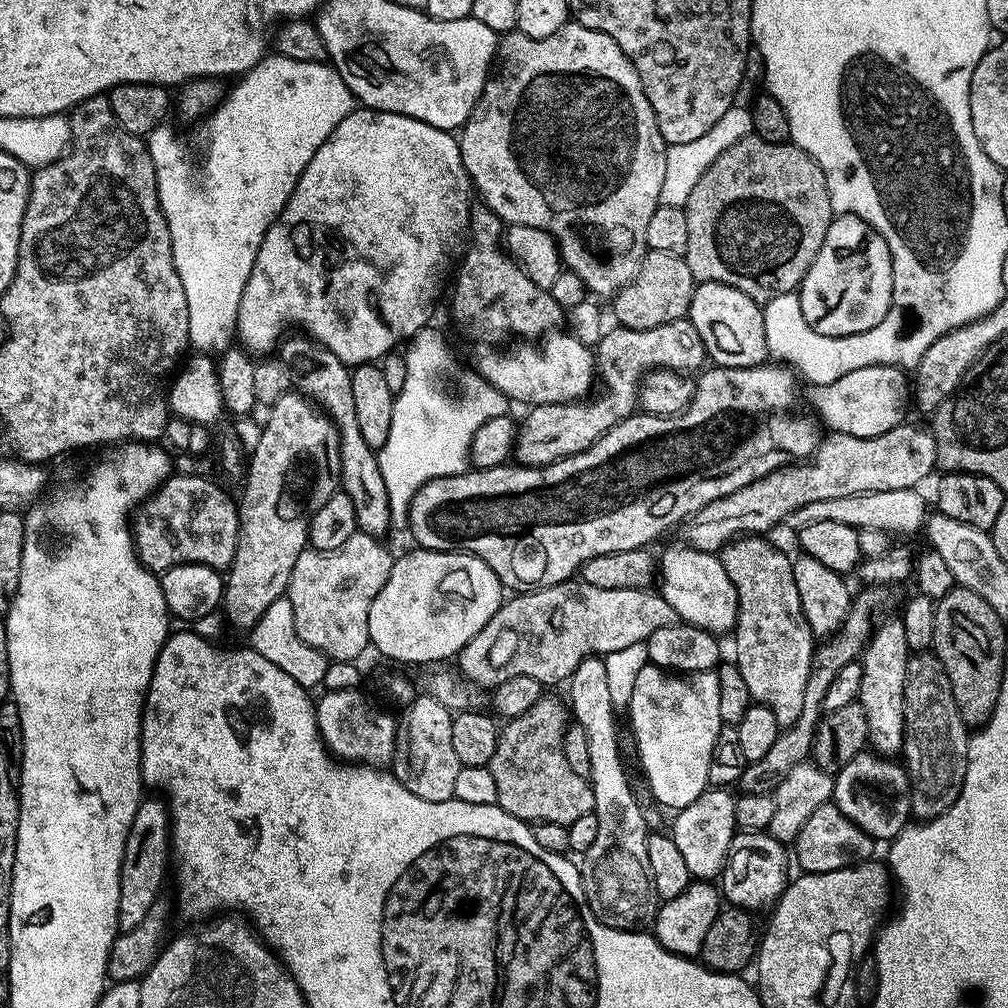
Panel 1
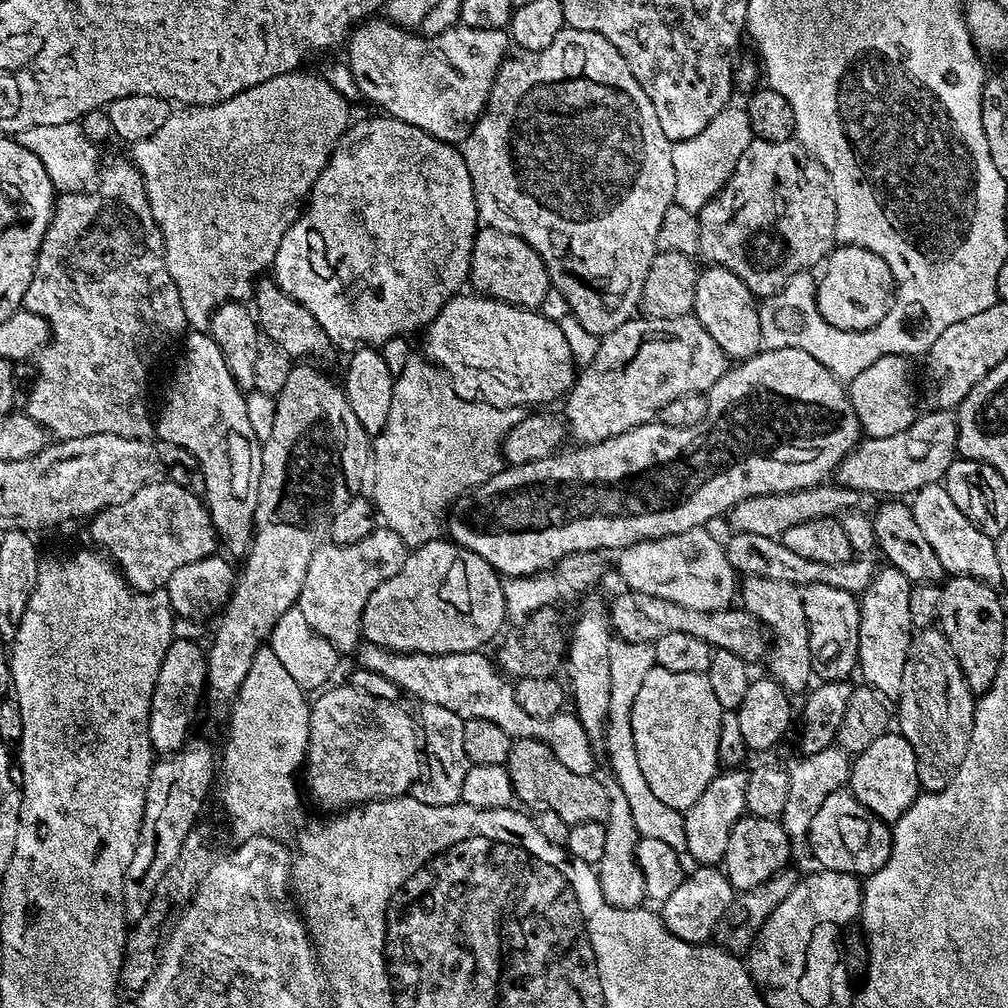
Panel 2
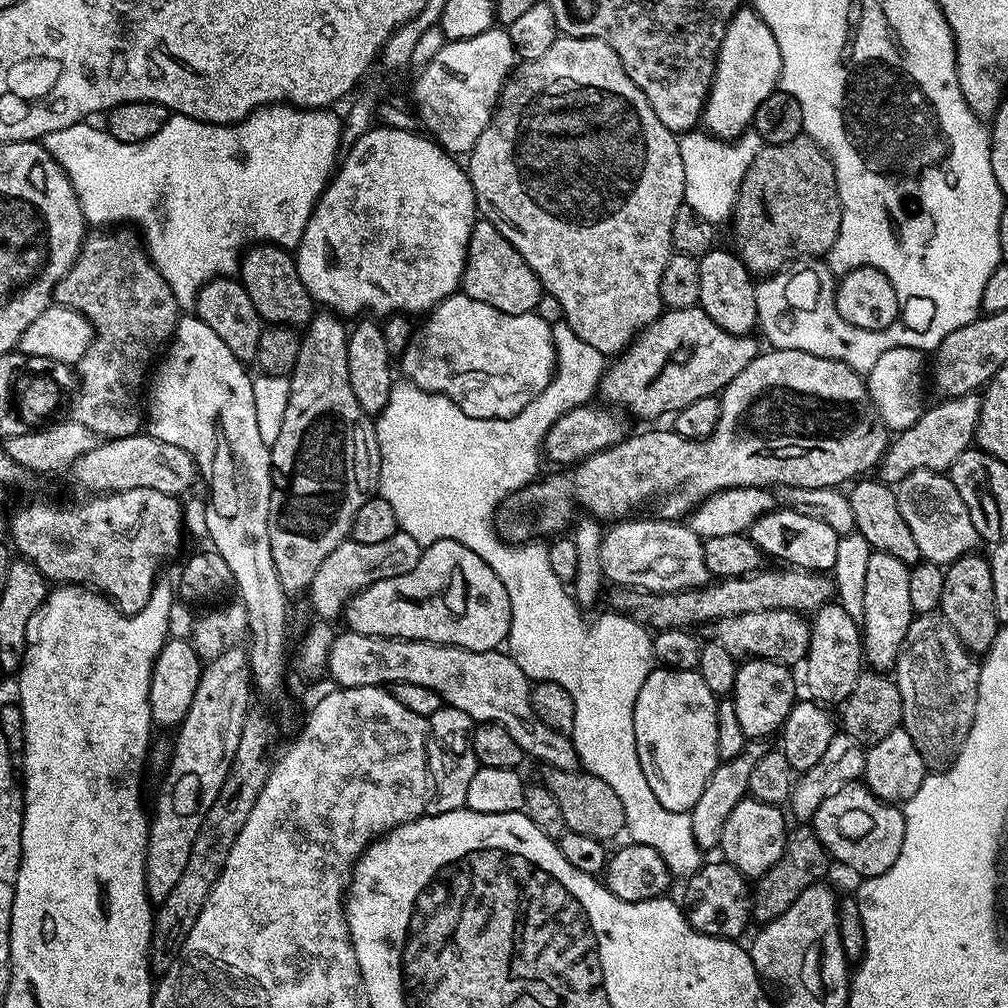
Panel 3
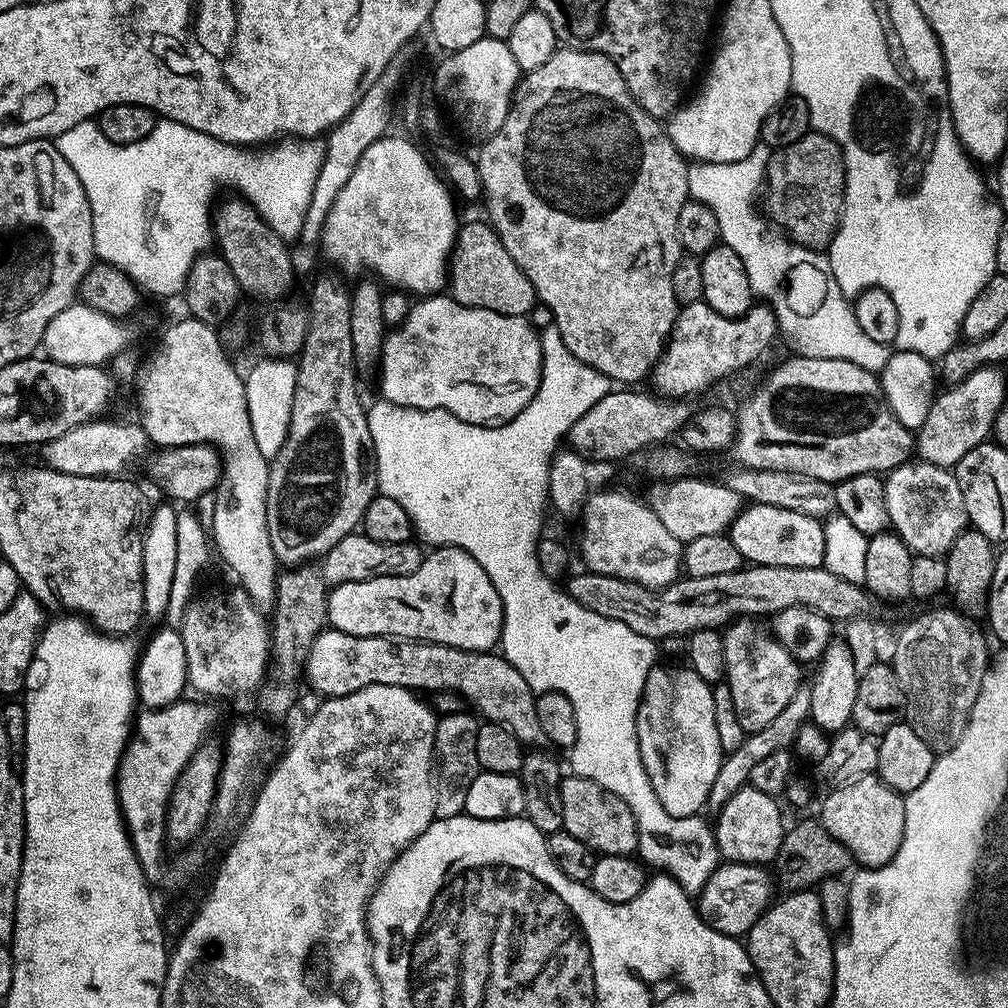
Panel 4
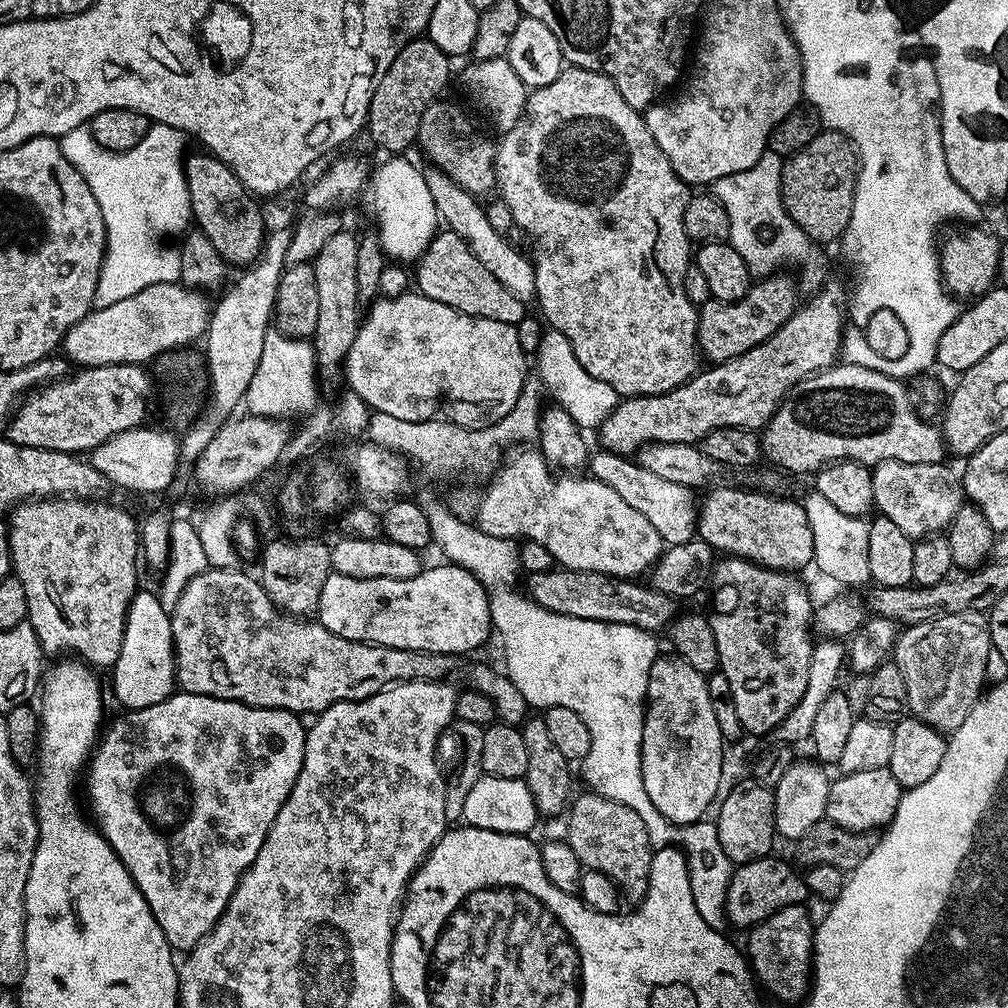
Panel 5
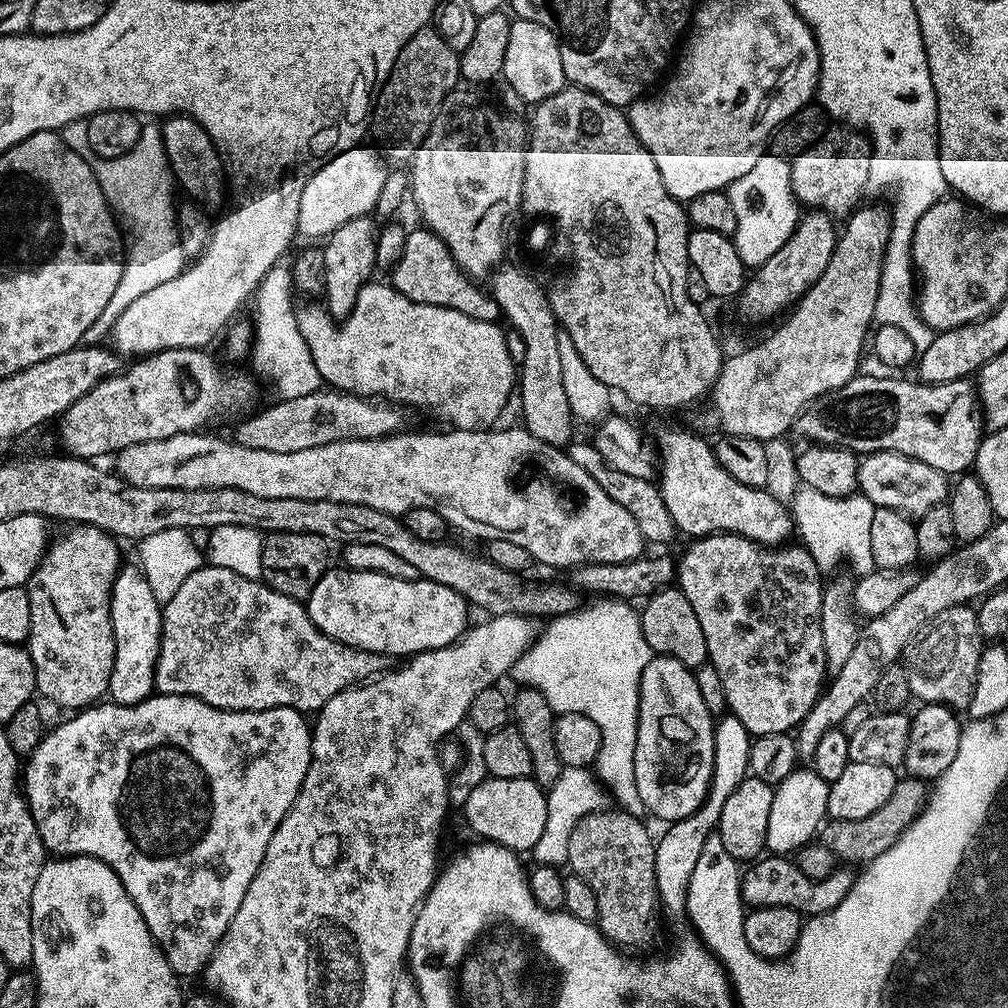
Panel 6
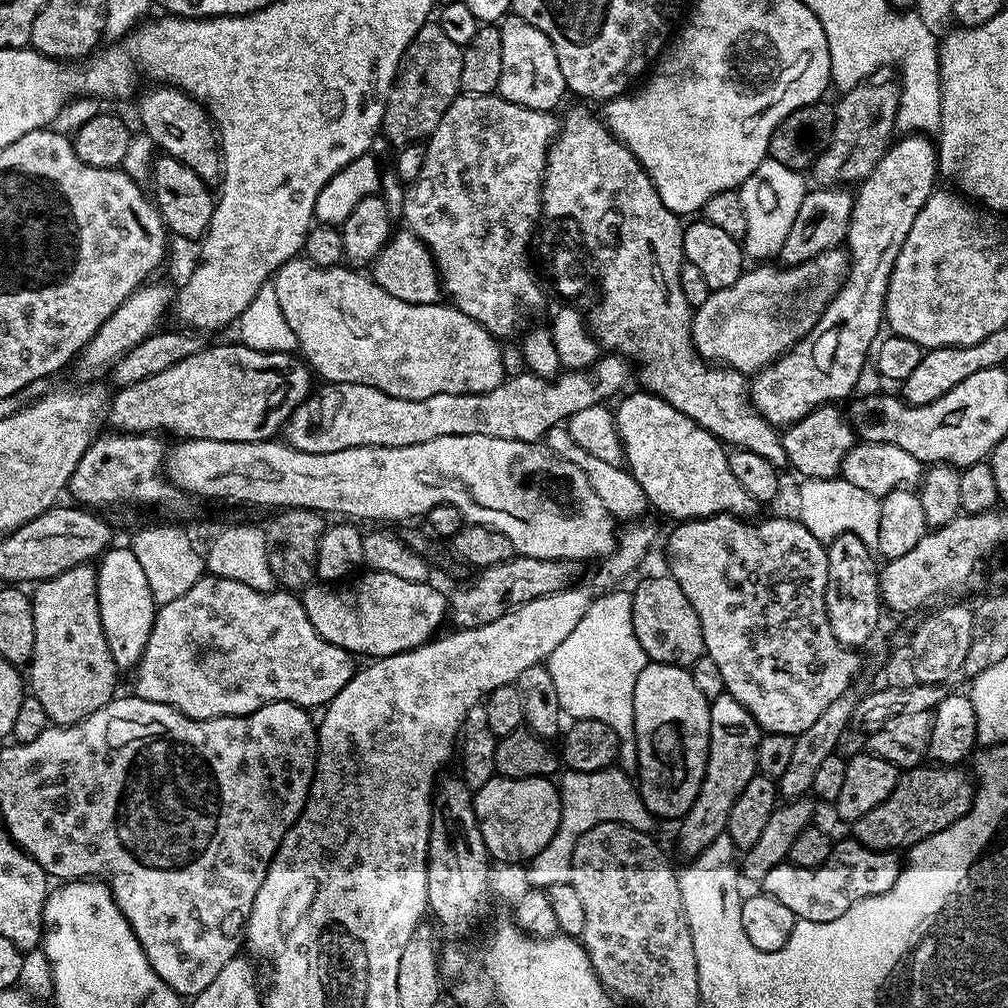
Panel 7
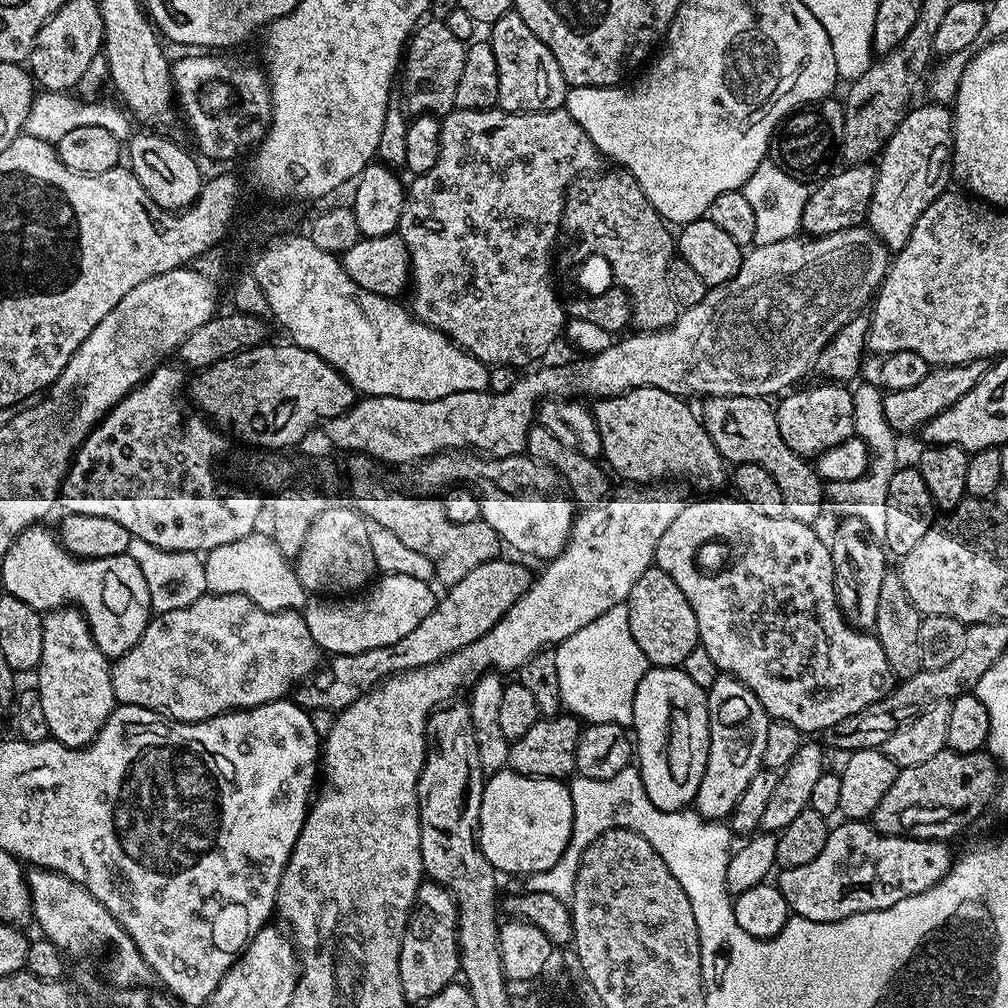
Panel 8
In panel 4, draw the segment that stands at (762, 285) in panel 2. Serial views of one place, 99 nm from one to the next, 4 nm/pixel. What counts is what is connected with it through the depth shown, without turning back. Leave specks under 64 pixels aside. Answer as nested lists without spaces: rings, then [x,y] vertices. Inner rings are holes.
[[[810,130],[798,142],[794,142],[785,148],[777,148],[768,157],[768,174],[766,177],[766,192],[768,188],[768,212],[766,216],[777,229],[783,230],[788,239],[794,244],[801,244],[807,248],[824,250],[829,247],[836,233],[836,228],[840,225],[840,211],[844,209],[844,155],[840,152],[840,147],[835,144],[829,136],[823,136],[821,132]]]

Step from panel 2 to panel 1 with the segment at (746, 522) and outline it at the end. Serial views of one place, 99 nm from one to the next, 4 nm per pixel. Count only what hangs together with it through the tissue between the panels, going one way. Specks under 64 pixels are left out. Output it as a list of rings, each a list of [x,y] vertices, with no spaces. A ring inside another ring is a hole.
[[[919,487],[904,490],[878,490],[866,494],[850,494],[850,498],[826,498],[823,502],[810,502],[802,510],[794,510],[786,521],[787,527],[799,530],[810,526],[810,522],[842,522],[842,526],[861,530],[882,530],[891,534],[916,532],[925,527],[930,515],[928,504]]]

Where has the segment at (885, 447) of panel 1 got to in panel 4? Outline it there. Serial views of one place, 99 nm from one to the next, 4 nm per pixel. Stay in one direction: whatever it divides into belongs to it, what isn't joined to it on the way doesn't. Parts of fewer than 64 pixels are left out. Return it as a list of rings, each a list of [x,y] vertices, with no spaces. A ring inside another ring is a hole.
[[[996,366],[979,368],[960,383],[944,389],[933,399],[926,422],[914,436],[914,448],[919,459],[939,468],[955,469],[956,464],[974,446],[985,443],[993,435],[996,415],[1006,403],[1004,396],[1004,376]]]

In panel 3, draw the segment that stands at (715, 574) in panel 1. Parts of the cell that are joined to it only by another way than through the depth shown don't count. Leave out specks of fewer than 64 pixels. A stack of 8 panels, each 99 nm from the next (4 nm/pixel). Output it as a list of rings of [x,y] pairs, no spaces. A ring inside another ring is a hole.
[[[626,518],[613,523],[604,533],[601,544],[601,568],[603,577],[612,584],[621,587],[633,587],[639,591],[648,592],[678,592],[682,588],[698,588],[709,583],[711,573],[706,570],[705,550],[703,540],[694,534],[686,524],[677,521],[657,520],[655,518]]]

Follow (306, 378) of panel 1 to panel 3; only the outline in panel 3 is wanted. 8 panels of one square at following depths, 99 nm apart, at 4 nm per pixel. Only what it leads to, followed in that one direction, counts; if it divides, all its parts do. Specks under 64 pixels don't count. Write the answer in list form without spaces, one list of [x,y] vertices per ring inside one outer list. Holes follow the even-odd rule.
[[[259,242],[251,245],[240,257],[238,279],[246,294],[250,294],[250,302],[254,302],[261,321],[272,326],[307,326],[312,321],[314,301],[306,286],[302,286],[302,278],[298,278],[296,262],[289,249]]]

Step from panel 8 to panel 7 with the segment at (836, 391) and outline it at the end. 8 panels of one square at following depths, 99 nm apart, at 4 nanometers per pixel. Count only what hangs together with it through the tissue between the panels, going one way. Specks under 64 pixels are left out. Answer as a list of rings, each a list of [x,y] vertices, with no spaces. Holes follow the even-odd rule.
[[[835,403],[823,404],[798,422],[783,429],[780,441],[788,459],[787,467],[801,477],[812,479],[835,480],[840,476],[840,467],[846,454],[857,443],[858,437],[850,423],[849,417],[839,412]]]

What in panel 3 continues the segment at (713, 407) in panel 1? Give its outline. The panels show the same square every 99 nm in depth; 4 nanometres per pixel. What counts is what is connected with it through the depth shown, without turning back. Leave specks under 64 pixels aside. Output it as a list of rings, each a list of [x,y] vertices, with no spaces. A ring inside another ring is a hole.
[[[764,350],[754,358],[754,362],[750,362],[750,366],[746,366],[746,370],[742,370],[742,374],[738,374],[738,378],[724,387],[719,397],[720,417],[706,439],[687,440],[671,430],[629,435],[628,439],[598,453],[600,490],[588,490],[588,486],[582,490],[580,486],[574,486],[571,466],[556,470],[553,476],[541,475],[517,492],[511,492],[501,502],[494,521],[496,532],[510,544],[555,537],[573,523],[579,504],[584,506],[583,511],[589,517],[595,517],[600,522],[617,522],[639,516],[679,521],[707,496],[727,488],[771,489],[781,485],[836,488],[871,473],[868,471],[879,465],[890,447],[889,429],[885,428],[872,405],[865,377],[841,360],[827,360],[814,354],[804,354],[802,350]]]

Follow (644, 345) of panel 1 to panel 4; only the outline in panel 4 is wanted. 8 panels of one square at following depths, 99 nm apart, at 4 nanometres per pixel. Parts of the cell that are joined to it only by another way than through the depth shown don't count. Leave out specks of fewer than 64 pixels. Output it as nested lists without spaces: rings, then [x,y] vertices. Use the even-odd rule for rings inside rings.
[[[703,300],[685,304],[677,311],[676,325],[672,327],[672,333],[668,336],[660,359],[650,373],[651,391],[661,398],[696,396],[699,392],[706,391],[711,384],[716,384],[719,380],[724,380],[727,376],[732,376],[754,363],[771,346],[772,339],[777,339],[777,336],[776,316],[763,302],[753,303],[746,315],[738,317],[718,314]]]

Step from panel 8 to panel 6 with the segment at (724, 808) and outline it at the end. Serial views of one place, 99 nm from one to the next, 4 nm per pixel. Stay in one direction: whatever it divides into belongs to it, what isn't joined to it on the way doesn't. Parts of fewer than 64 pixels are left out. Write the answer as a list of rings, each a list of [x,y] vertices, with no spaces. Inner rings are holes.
[[[724,714],[714,724],[714,766],[712,781],[708,784],[708,797],[702,802],[694,814],[685,820],[674,820],[667,825],[664,837],[655,841],[656,846],[656,883],[658,900],[662,912],[668,916],[685,915],[688,907],[688,887],[694,874],[694,866],[698,866],[698,854],[702,854],[702,846],[713,835],[718,818],[722,818],[722,806],[726,806],[726,798],[738,790],[738,786],[748,775],[748,755],[753,737],[748,735],[746,726],[738,722],[731,714]]]

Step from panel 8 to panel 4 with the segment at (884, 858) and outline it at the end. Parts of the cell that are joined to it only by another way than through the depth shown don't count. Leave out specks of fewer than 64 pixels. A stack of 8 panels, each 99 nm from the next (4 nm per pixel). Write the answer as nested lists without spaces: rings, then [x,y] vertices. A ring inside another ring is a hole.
[[[731,862],[717,864],[714,874],[710,874],[706,886],[702,886],[702,890],[694,900],[700,917],[710,927],[722,934],[737,938],[747,937],[754,922],[758,922],[758,918],[770,907],[770,901],[773,899],[768,872],[767,867],[759,864],[734,864]]]

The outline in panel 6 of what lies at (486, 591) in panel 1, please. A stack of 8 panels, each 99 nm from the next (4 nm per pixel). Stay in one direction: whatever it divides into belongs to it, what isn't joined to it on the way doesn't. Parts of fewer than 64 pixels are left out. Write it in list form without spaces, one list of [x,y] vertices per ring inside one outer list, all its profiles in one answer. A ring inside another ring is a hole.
[[[347,567],[329,570],[314,586],[306,598],[306,607],[314,626],[330,638],[351,648],[361,648],[367,652],[382,652],[393,658],[408,658],[417,652],[429,652],[447,644],[454,644],[469,627],[470,605],[450,586],[426,579],[399,580],[377,572],[354,572]]]

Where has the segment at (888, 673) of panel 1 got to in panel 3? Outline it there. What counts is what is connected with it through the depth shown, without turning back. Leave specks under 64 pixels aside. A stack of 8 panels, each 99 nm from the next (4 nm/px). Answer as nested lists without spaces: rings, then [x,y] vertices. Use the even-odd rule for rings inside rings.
[[[873,551],[867,563],[865,588],[865,618],[862,623],[864,660],[873,669],[892,670],[900,653],[906,630],[911,626],[914,613],[910,604],[909,565],[903,564],[894,554]]]

